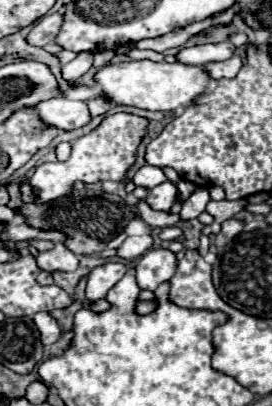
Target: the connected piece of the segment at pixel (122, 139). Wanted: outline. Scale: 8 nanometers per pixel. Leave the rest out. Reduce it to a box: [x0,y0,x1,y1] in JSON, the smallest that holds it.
[31,113,147,205]

